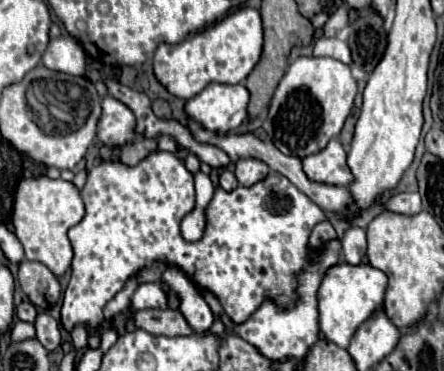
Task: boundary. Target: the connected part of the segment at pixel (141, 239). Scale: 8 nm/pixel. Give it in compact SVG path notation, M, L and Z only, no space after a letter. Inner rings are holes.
M167 151L150 154L140 160L138 166L94 166L88 174L86 186L82 188L82 198L86 204L86 216L68 232L74 248L74 260L72 276L62 300L62 326L66 330L72 330L76 324L88 324L94 330L104 320L102 308L118 290L122 290L128 276L134 276L154 260L178 266L198 286L214 292L234 324L246 322L264 298L272 298L278 306L292 306L296 302L296 274L302 270L308 252L308 236L316 222L326 220L324 210L318 208L304 192L300 192L282 174L270 172L266 180L254 184L252 188L238 186L230 194L218 188L212 202L206 206L204 236L198 242L186 242L180 236L180 222L194 210L194 178L186 166Z

